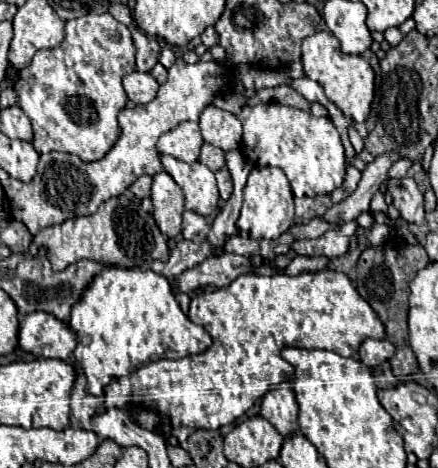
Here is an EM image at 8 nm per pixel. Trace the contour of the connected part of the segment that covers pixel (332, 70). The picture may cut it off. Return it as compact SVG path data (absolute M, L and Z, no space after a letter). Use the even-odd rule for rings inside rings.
M315 32L303 40L301 60L305 76L319 82L329 102L333 102L351 122L365 122L375 96L375 72L363 56L343 54L339 40L331 32Z

